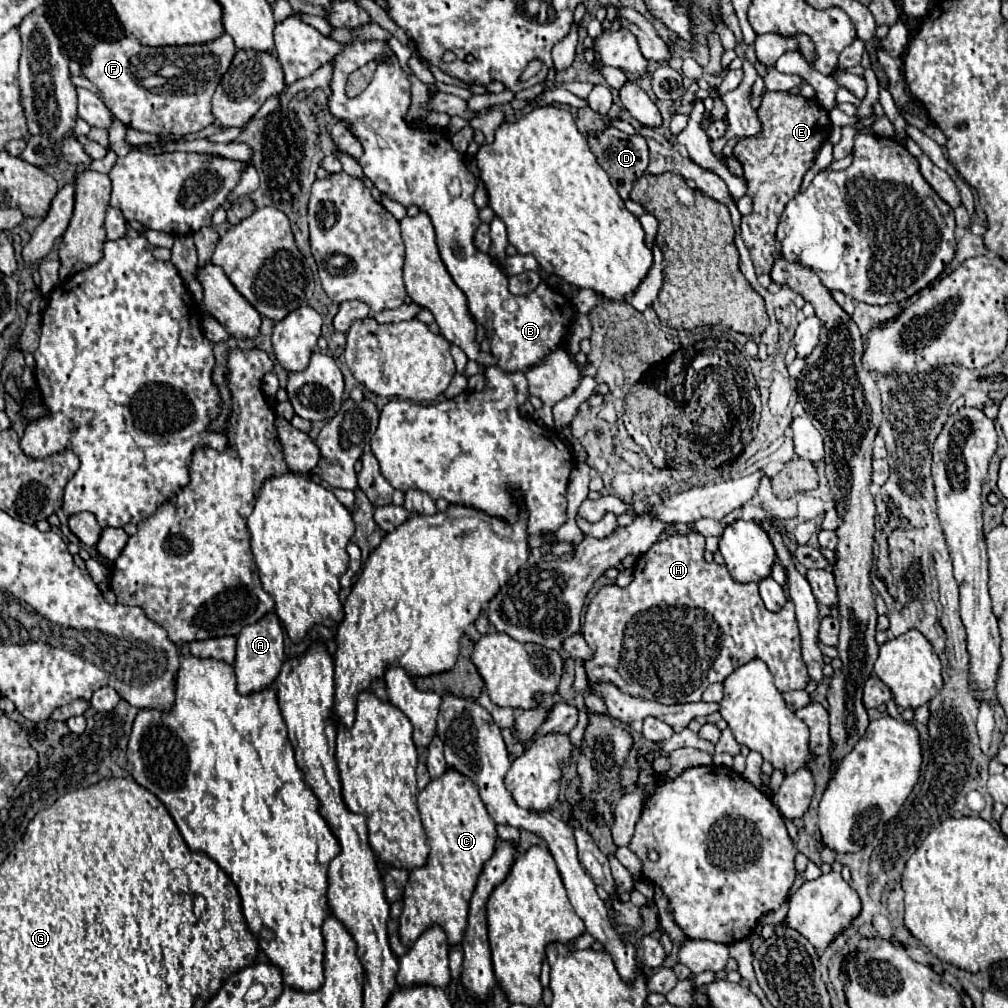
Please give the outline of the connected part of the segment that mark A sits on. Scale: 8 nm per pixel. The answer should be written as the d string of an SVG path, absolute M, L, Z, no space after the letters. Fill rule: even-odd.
M271 611L257 623L243 627L237 637L237 655L233 663L237 675L237 691L241 691L241 695L247 695L249 691L261 691L261 687L269 687L277 679L283 661L285 661L283 627L277 613Z

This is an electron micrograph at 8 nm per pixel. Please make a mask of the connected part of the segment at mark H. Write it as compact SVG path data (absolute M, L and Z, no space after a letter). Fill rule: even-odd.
M691 531L687 535L669 535L669 537L659 539L657 543L653 543L651 549L637 559L637 563L633 567L633 581L631 581L629 587L621 589L617 585L607 585L593 597L593 601L589 603L587 615L585 615L585 631L583 631L583 637L585 637L587 645L595 653L595 657L591 661L585 661L587 677L589 677L591 683L593 681L611 681L621 691L625 691L629 695L641 695L645 699L653 699L653 701L659 701L659 703L665 703L665 705L695 703L695 701L701 701L701 695L703 695L703 691L709 685L723 683L737 667L741 667L741 665L745 665L745 663L749 663L753 659L761 659L761 661L767 663L769 671L773 673L775 687L781 693L789 693L789 691L795 691L795 689L805 689L805 685L809 681L809 673L807 673L807 665L805 665L803 655L801 655L801 635L799 635L799 625L797 625L797 619L795 619L795 605L793 605L793 601L789 599L779 613L767 611L765 605L761 603L761 597L759 597L759 591L757 591L757 583L745 583L743 585L743 583L733 581L725 565L719 565L715 561L707 563L703 553L705 553L705 537L701 533Z

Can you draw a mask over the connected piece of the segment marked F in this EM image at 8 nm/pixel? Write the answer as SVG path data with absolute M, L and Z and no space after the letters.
M223 33L221 37L201 43L201 45L181 45L181 47L147 47L141 45L135 37L123 37L121 41L95 43L91 51L91 63L83 67L83 75L97 85L105 107L125 125L137 131L155 133L155 135L191 135L199 133L213 123L211 115L211 95L229 69L237 47L233 47L231 35Z

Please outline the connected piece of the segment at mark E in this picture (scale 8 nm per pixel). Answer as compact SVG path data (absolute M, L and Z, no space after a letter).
M773 93L763 95L761 107L757 109L763 131L761 139L741 139L733 149L733 157L741 161L747 181L747 195L753 199L753 211L741 219L741 237L751 253L757 275L769 273L779 251L775 247L775 229L781 217L781 211L789 199L799 193L803 175L809 169L809 163L815 161L819 145L829 137L831 121L827 111L801 95Z

